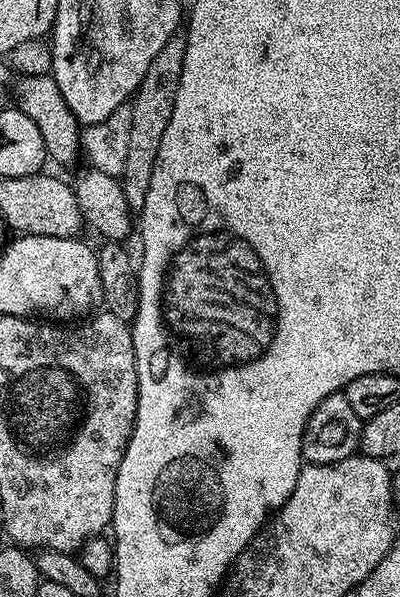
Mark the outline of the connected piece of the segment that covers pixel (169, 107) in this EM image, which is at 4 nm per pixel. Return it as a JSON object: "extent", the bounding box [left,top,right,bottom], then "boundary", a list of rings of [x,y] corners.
{"extent":[121,34,186,210],"boundary":[[[176,34],[161,46],[157,58],[153,58],[141,86],[129,101],[133,126],[129,130],[129,147],[125,157],[125,170],[121,183],[125,198],[133,210],[142,210],[145,206],[145,194],[149,194],[149,182],[153,179],[153,166],[157,162],[157,150],[161,150],[161,138],[165,126],[173,118],[173,106],[177,102],[177,86],[181,86],[181,70],[185,70],[186,35]]]}

